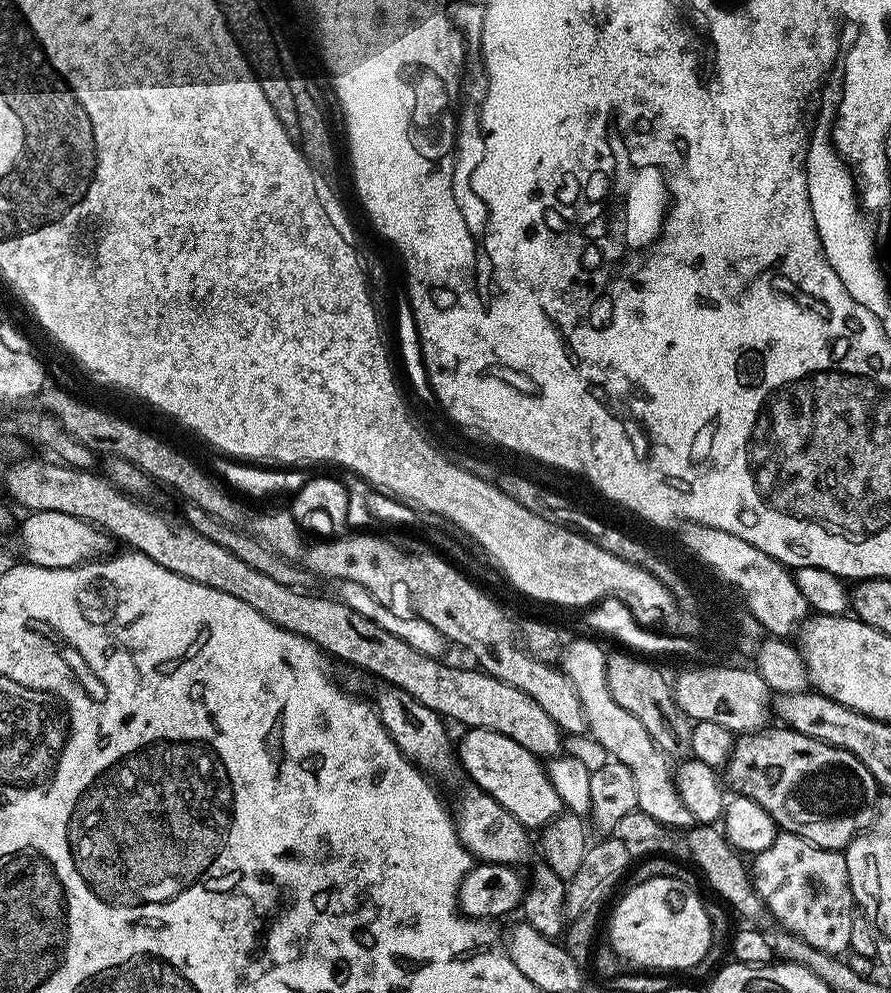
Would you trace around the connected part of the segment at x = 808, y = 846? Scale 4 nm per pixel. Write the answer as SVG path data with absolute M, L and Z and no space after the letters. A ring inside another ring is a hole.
M781 831L774 842L766 846L766 850L751 857L750 875L752 889L762 898L767 915L772 915L783 931L794 933L802 938L802 942L810 942L810 946L831 956L840 956L849 951L850 918L854 911L854 901L843 851L819 848L801 836Z

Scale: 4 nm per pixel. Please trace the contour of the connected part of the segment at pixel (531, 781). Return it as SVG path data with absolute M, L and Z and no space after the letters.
M470 728L463 734L465 736L458 740L460 767L472 783L506 806L506 810L510 810L510 814L514 814L524 828L543 829L544 825L560 815L564 803L562 798L558 798L558 790L554 790L554 782L550 782L541 757L526 750L526 746L518 746L514 738L506 738L506 734L498 734L494 730Z

